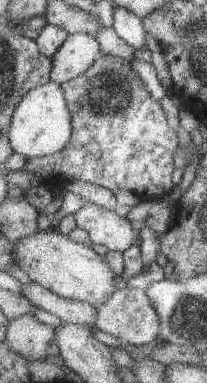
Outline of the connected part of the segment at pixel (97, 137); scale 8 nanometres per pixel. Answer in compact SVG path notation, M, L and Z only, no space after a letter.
M100 55L96 60L96 63L92 65L88 71L85 71L82 75L75 77L68 83L63 83L64 91L67 95L67 104L70 106L71 115L73 119L73 125L75 127L75 135L72 136L71 143L68 144L66 149L55 153L53 156L44 156L41 158L27 159L25 163L25 169L31 171L36 176L40 176L43 184L51 186L57 184L63 187L68 181L71 180L82 180L90 182L100 187L110 189L110 191L132 191L139 199L151 200L152 198L163 198L175 189L175 181L172 181L172 175L174 175L174 166L176 163L176 151L178 151L178 135L176 131L170 127L168 123L168 117L166 117L166 111L162 109L162 105L152 97L152 94L148 91L147 85L140 79L139 74L136 73L135 69L132 69L132 62L127 59L112 55Z

